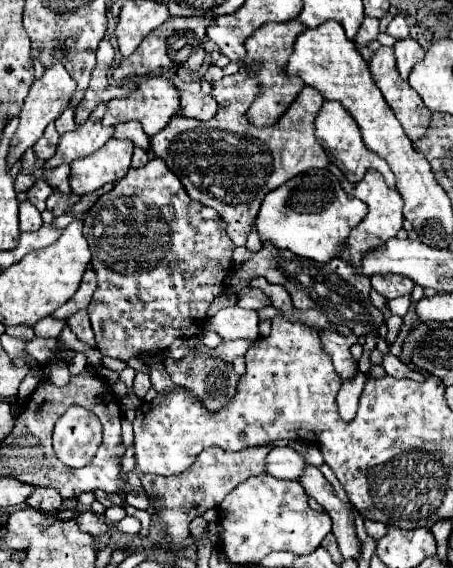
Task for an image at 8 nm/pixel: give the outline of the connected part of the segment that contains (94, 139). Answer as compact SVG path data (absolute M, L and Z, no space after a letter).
M101 103L91 117L87 119L87 123L79 125L75 131L61 135L57 153L45 161L45 169L55 169L59 165L71 163L75 159L87 157L91 153L95 153L99 147L103 147L107 143L107 139L113 137L113 127L103 127L101 119L105 115L105 105Z

